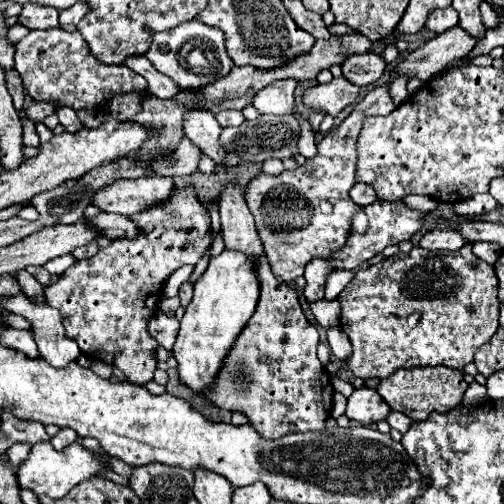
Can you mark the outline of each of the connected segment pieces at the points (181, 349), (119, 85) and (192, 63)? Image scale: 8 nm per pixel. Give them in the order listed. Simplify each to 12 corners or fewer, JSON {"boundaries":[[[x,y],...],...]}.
{"boundaries":[[[228,248],[194,284],[172,348],[202,394],[254,314],[256,262]],[[30,32],[14,68],[36,102],[100,112],[146,80],[80,32]],[[218,28],[154,32],[144,56],[182,90],[234,66]]]}

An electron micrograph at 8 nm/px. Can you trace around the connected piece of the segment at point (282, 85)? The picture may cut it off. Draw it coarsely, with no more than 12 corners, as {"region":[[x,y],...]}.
{"region":[[296,80],[262,88],[252,106],[260,114],[294,114]]}

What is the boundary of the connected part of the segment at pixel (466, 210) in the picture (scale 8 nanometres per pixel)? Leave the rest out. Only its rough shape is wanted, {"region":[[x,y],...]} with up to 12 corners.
{"region":[[476,194],[456,204],[458,214],[490,212],[496,200]]}

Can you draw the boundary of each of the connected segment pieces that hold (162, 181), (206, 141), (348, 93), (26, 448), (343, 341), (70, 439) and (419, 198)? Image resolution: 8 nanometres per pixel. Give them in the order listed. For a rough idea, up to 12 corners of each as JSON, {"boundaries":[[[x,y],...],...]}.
{"boundaries":[[[172,178],[116,180],[92,194],[102,212],[132,216],[164,202]],[[204,110],[184,116],[184,134],[216,164],[226,150],[222,126]],[[346,78],[306,88],[302,102],[314,112],[338,116],[358,98]],[[12,445],[7,450],[10,463],[17,467],[27,458],[32,446]],[[338,326],[326,330],[328,346],[338,360],[348,360],[352,344]],[[62,428],[50,444],[62,452],[78,440],[74,430]],[[409,194],[401,200],[409,208],[433,211],[437,200]]]}

